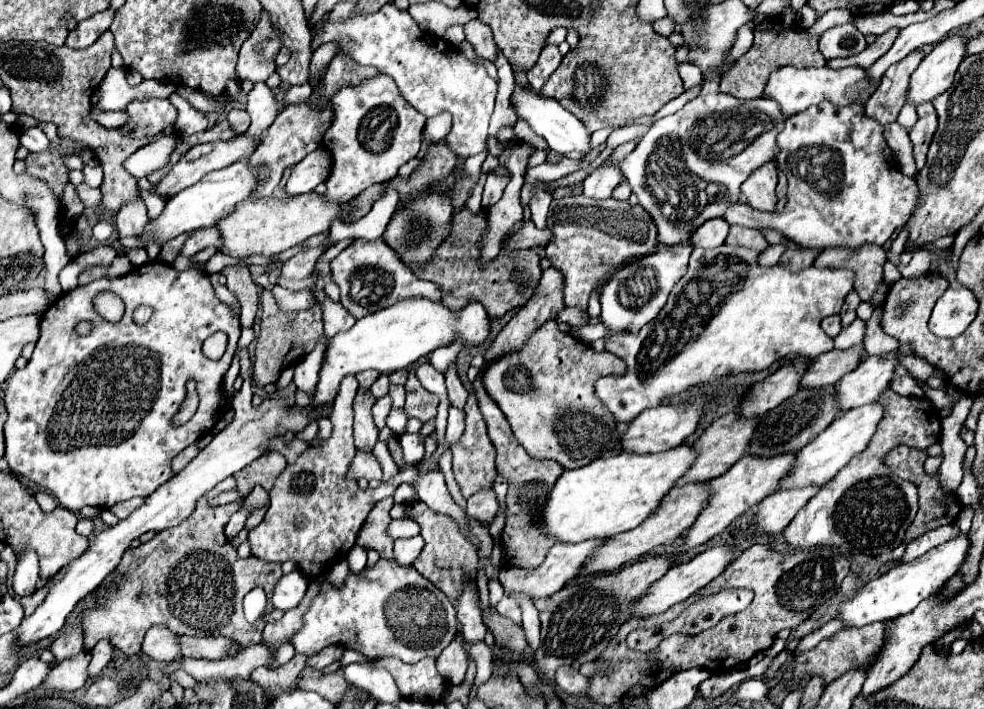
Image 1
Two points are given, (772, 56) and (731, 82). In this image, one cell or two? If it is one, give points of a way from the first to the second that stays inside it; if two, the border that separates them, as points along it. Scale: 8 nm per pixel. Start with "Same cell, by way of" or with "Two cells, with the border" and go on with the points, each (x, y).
Same cell, by way of (755, 69)

